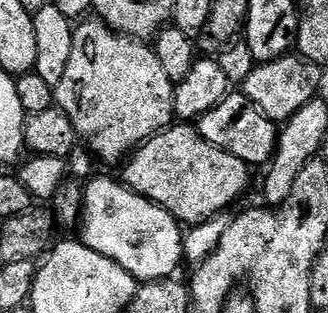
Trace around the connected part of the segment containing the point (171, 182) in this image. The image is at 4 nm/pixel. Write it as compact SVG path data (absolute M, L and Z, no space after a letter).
M178 122L164 132L147 140L125 161L126 176L124 183L141 196L147 196L152 202L168 210L183 225L193 226L211 220L213 216L225 213L229 204L234 204L246 192L250 184L251 169L240 158L212 146L198 135L189 123Z

